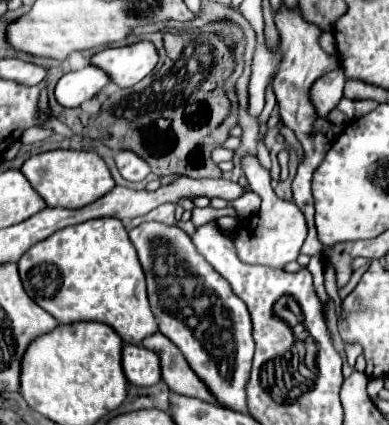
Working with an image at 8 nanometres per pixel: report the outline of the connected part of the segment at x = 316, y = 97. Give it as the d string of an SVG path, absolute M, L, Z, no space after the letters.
M340 67L336 71L330 71L328 75L322 75L320 79L316 79L316 83L312 83L310 99L320 117L326 119L328 111L336 107L336 103L342 99L342 89L344 89L344 71L340 71Z

